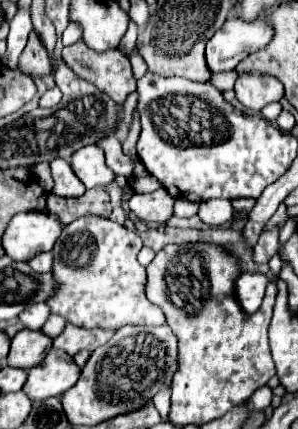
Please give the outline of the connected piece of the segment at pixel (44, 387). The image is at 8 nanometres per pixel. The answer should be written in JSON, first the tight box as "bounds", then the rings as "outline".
{"bounds":[24,349,80,401],"outline":[[[50,349],[40,365],[28,371],[24,383],[24,393],[32,401],[42,401],[48,397],[60,397],[68,391],[80,377],[80,367],[74,363],[68,353],[60,349]]]}

